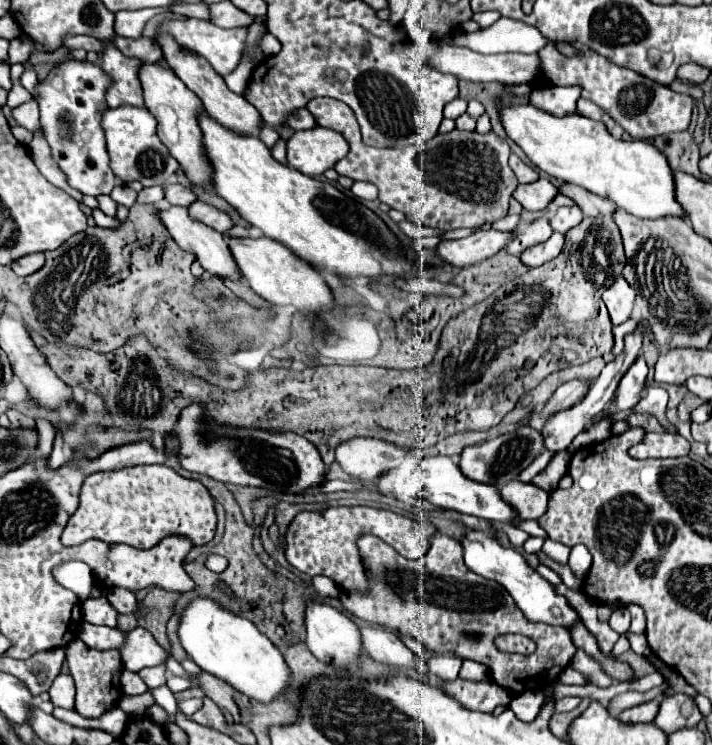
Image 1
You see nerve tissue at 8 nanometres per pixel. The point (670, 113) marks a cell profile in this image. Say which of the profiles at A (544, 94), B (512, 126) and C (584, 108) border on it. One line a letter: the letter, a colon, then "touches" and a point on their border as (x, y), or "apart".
A: touches (563, 85)
B: touches (638, 139)
C: touches (600, 109)

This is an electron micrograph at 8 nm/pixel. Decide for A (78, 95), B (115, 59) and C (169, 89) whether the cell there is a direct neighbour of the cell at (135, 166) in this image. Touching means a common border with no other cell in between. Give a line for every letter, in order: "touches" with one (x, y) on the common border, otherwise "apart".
A: touches (106, 147)
B: touches (126, 105)
C: touches (160, 139)

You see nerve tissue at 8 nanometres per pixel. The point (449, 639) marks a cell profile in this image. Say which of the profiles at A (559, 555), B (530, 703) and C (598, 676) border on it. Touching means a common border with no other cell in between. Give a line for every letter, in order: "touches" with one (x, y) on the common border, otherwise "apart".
A: apart
B: touches (534, 688)
C: touches (572, 657)

